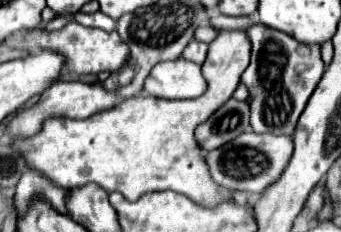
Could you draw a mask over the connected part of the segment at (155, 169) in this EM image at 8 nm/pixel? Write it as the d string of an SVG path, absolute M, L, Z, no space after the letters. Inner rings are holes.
M220 31L202 63L202 75L208 83L202 97L168 101L134 95L88 119L48 119L38 135L22 139L18 147L28 167L38 169L64 189L96 183L108 193L122 193L128 201L136 201L148 191L164 189L178 191L202 207L232 201L234 191L222 191L210 177L194 131L232 97L248 61L250 41L246 31Z

